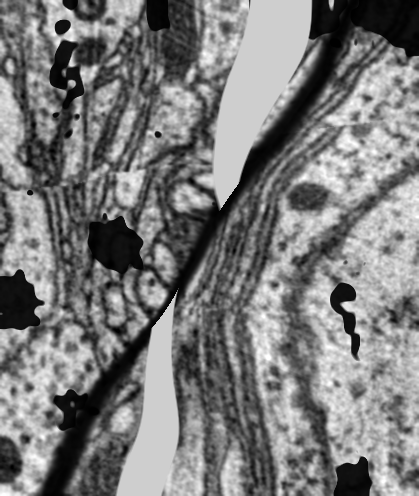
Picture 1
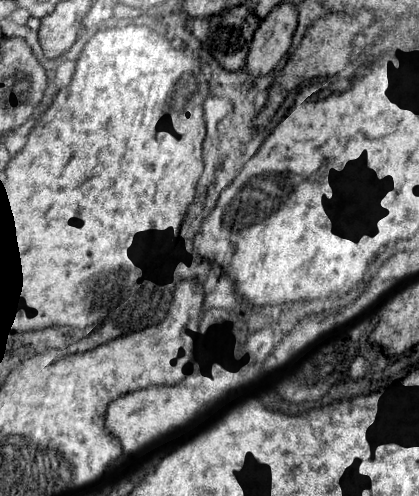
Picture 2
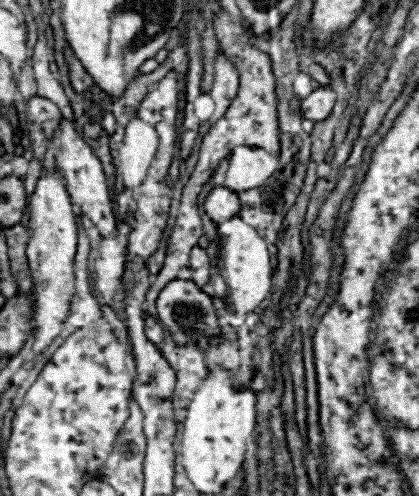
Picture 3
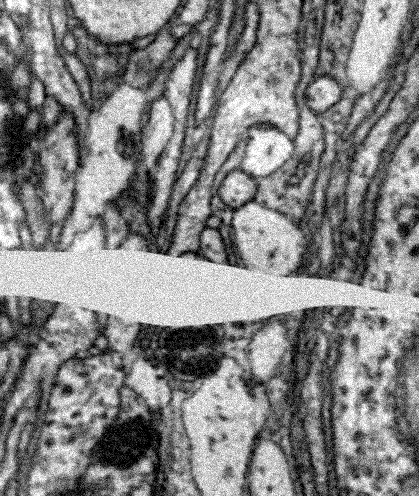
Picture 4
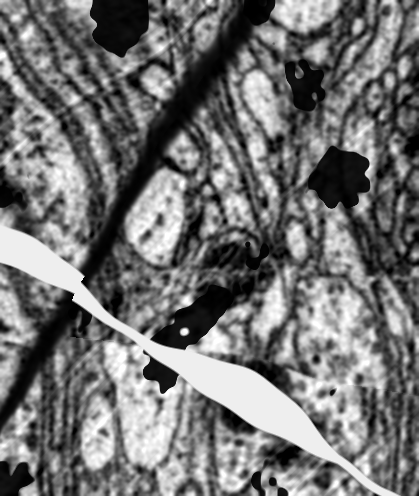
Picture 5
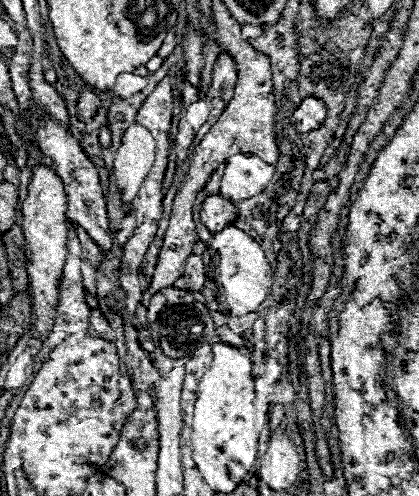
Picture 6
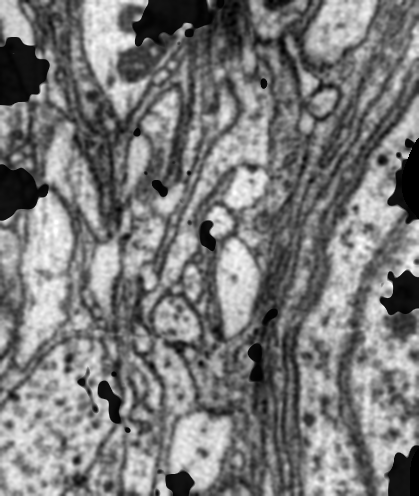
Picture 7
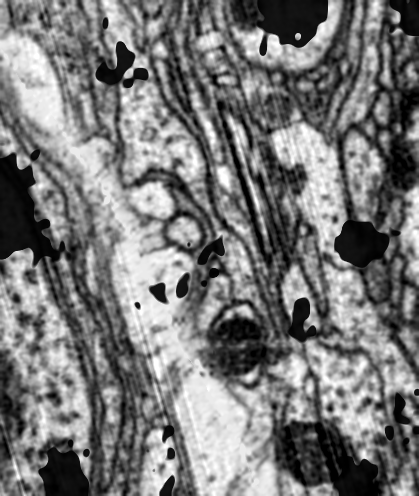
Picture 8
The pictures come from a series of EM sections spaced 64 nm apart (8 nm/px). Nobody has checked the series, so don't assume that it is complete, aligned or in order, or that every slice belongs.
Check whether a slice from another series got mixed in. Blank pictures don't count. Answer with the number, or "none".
2

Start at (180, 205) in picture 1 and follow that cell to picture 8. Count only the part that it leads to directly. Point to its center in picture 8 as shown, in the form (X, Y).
(183, 230)

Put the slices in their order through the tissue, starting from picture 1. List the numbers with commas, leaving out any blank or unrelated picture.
1, 7, 3, 6, 5, 4, 8

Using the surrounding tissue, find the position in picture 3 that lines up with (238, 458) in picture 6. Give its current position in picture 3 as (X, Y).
(228, 465)

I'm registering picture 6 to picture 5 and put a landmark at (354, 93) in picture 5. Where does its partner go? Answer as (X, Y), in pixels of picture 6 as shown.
(54, 141)

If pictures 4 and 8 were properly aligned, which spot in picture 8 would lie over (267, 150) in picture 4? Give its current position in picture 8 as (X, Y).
(157, 196)

